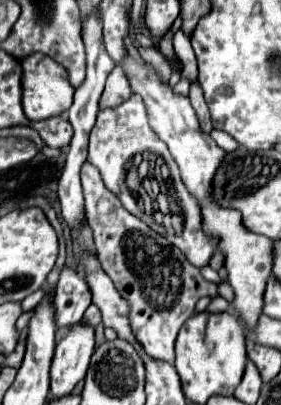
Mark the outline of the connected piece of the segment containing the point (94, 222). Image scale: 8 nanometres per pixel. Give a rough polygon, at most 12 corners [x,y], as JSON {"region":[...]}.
{"region":[[83,164],[99,262],[151,358],[217,286]]}

